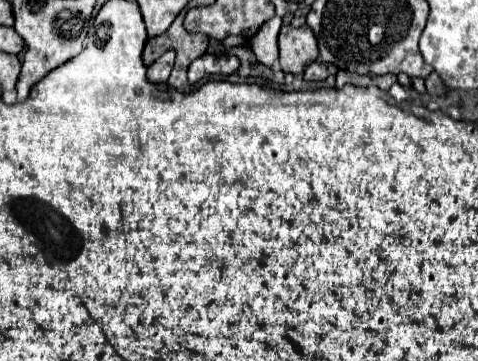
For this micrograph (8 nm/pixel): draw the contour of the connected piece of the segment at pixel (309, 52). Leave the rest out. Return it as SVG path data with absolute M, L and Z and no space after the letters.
M283 25L281 27L281 33L279 33L279 63L281 63L281 69L285 73L301 73L309 65L309 61L315 61L317 57L319 57L317 39L307 25L301 25L301 27Z

